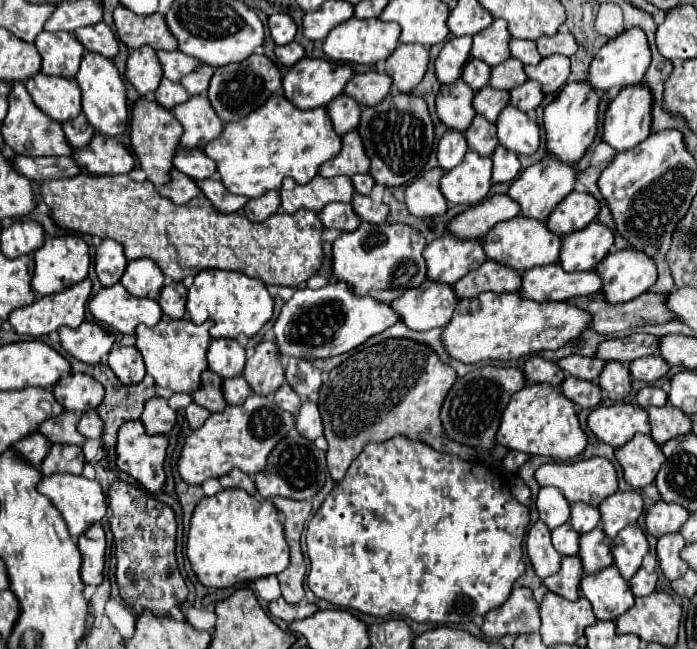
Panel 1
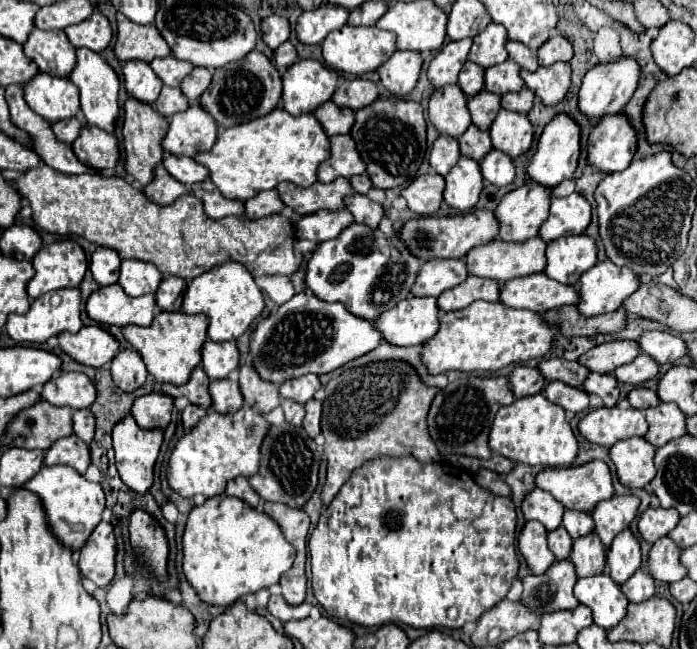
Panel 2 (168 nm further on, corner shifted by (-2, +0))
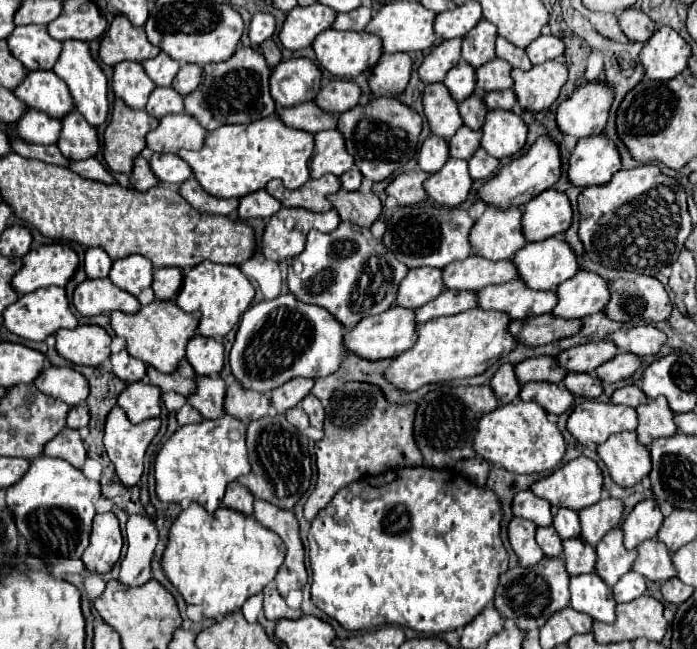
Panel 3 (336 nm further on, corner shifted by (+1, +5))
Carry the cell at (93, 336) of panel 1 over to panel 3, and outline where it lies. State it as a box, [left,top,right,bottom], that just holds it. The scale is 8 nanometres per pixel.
[55,325,111,367]

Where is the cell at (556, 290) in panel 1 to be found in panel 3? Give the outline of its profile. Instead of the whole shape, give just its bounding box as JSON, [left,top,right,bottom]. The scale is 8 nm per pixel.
[477,281,555,319]

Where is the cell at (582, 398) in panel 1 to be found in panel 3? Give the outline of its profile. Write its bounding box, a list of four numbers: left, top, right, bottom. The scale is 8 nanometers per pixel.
[519,383,573,415]

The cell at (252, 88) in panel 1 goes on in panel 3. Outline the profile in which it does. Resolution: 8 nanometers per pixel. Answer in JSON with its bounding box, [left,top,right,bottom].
[183,47,275,131]

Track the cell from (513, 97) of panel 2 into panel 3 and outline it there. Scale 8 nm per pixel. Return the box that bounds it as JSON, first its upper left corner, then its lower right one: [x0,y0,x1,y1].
[483,91,517,109]

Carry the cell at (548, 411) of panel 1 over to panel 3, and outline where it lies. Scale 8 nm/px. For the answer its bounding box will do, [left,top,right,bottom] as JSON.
[473,401,565,475]

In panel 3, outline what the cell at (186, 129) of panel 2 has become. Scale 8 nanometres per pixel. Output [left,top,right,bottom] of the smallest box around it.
[147,113,205,153]

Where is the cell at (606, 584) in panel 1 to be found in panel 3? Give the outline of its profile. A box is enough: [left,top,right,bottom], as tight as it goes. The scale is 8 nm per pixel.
[571,573,615,623]

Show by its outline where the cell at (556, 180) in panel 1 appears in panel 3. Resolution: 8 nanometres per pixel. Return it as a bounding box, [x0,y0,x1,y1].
[469,209,527,261]

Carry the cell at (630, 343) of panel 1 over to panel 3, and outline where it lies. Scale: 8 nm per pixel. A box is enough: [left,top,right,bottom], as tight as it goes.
[555,341,617,371]

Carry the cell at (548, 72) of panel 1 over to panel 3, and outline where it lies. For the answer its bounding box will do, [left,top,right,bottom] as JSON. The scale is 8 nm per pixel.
[513,61,567,111]

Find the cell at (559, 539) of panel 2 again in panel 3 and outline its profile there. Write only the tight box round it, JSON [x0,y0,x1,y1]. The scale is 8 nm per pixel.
[535,527,563,557]

